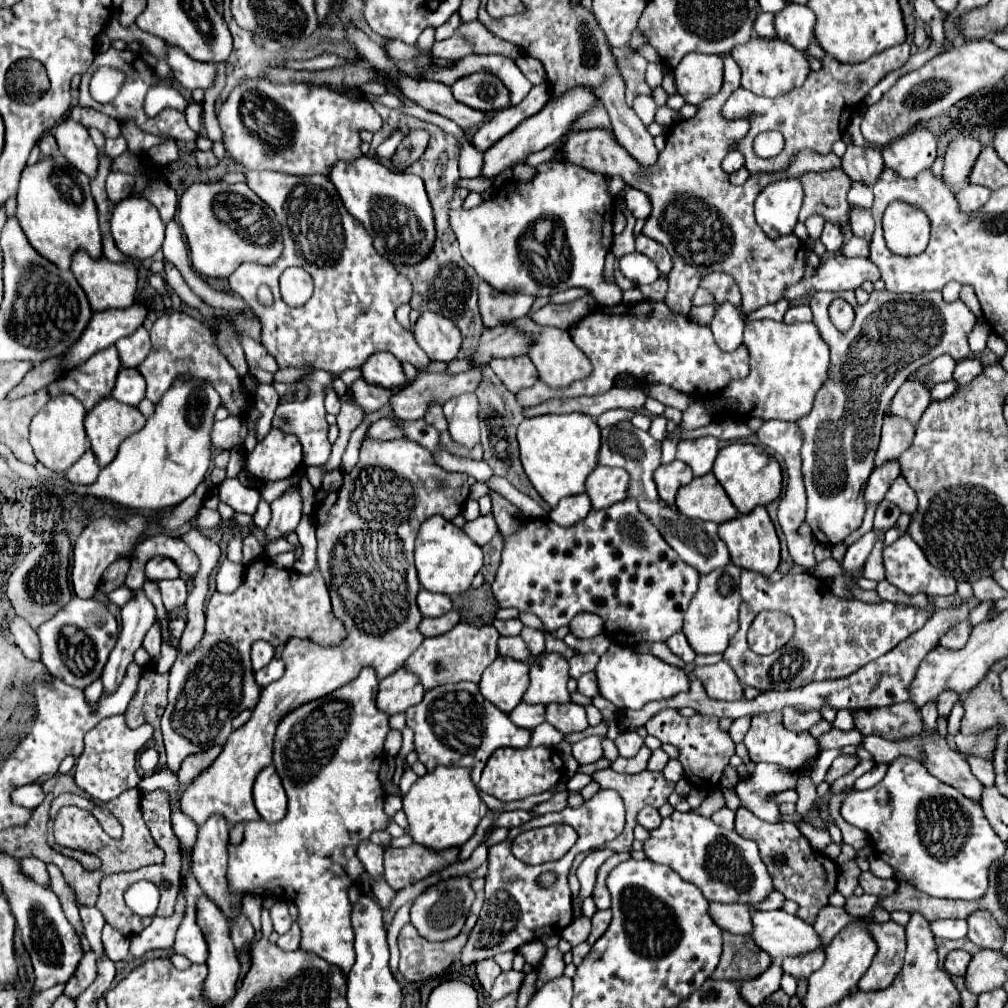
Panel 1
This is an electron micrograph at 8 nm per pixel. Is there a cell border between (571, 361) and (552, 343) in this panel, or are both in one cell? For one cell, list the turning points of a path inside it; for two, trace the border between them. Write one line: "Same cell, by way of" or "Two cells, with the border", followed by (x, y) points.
Same cell, by way of (562, 353)

